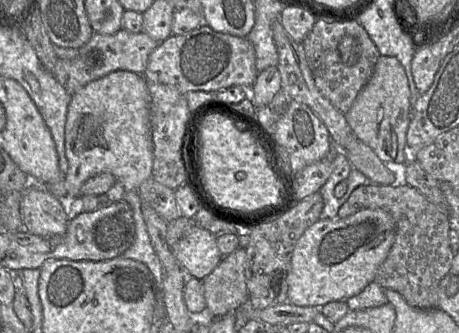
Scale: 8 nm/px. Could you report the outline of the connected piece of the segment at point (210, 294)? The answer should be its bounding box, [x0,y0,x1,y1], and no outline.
[201,247,248,317]

